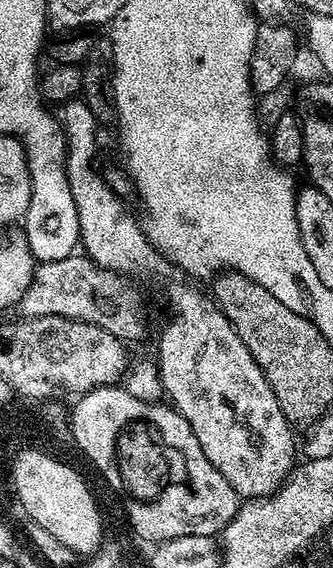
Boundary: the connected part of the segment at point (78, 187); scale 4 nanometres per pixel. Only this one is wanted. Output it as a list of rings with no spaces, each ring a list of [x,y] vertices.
[[[80,96],[63,103],[62,110],[62,132],[68,137],[68,190],[74,192],[78,238],[83,253],[102,269],[115,270],[124,276],[158,273],[162,256],[152,247],[152,241],[144,234],[141,223],[132,219],[131,212],[127,210],[129,207],[107,186],[99,169],[94,164],[92,167],[92,161],[96,158],[98,129],[94,112]]]

